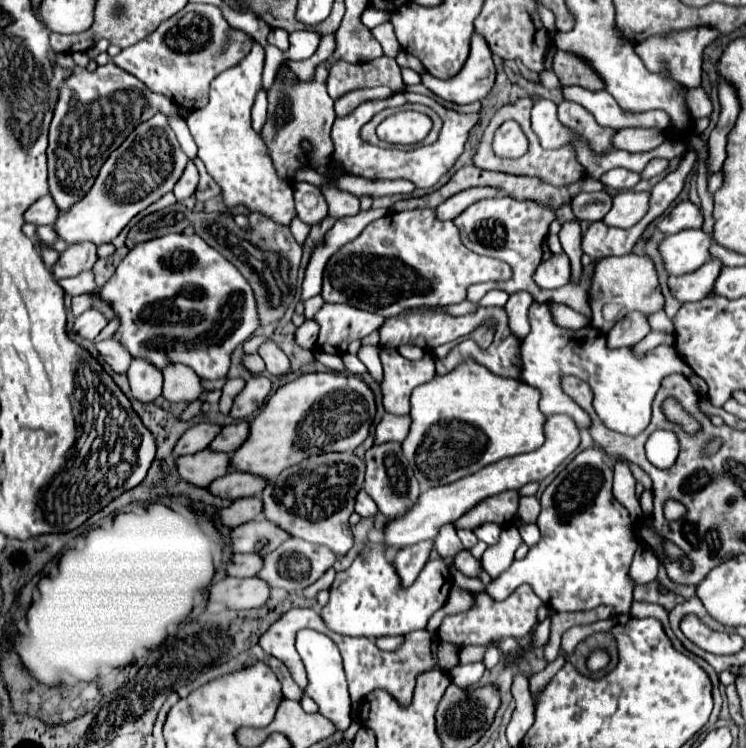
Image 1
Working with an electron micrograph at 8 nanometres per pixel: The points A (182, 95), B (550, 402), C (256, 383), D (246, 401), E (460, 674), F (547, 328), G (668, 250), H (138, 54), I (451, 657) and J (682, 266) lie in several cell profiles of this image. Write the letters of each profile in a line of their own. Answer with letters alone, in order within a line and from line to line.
A H
B F
C D
E
G J
I

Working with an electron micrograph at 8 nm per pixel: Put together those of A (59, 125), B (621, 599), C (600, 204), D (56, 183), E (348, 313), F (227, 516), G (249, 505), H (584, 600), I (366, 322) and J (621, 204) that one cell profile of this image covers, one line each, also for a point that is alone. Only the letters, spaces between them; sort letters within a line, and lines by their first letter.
A D
B H
C
E I
F G
J

